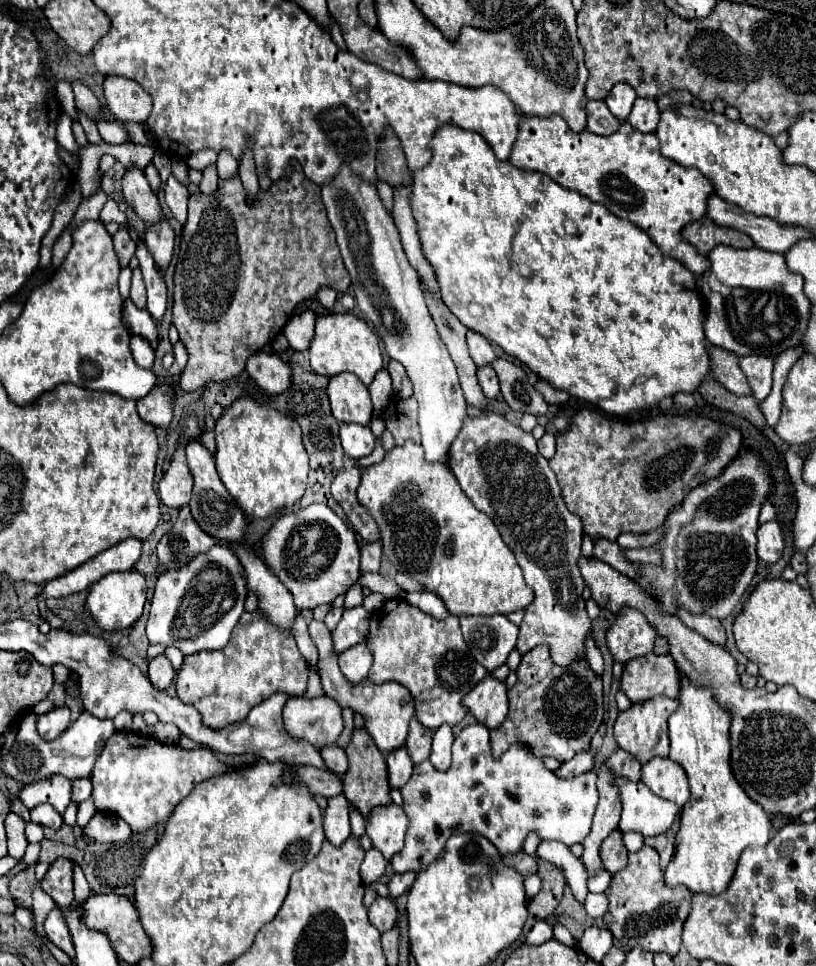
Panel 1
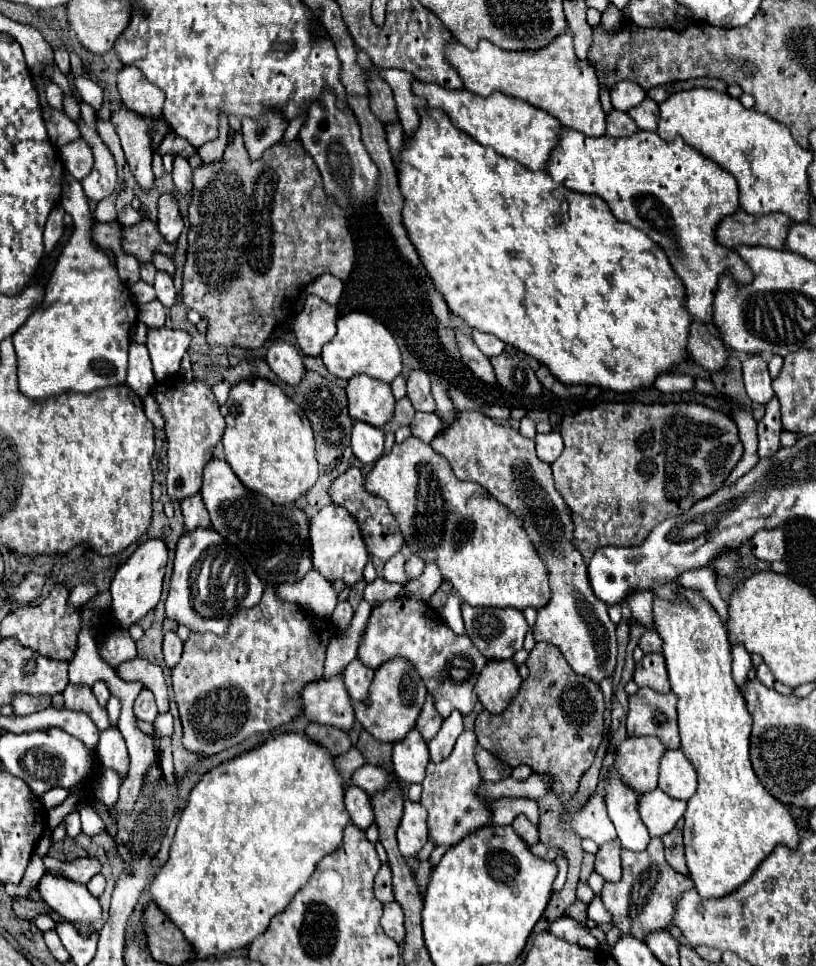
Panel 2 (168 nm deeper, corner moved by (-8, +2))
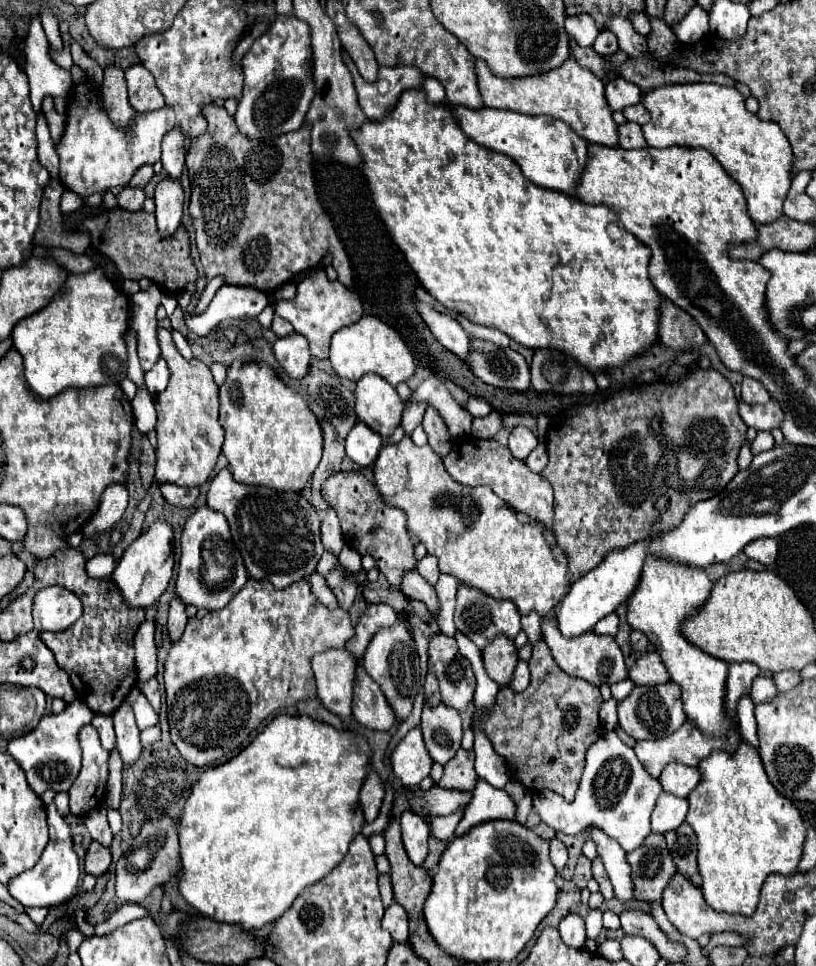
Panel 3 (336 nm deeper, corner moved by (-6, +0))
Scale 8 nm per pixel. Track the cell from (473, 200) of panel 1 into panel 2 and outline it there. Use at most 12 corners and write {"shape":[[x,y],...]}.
{"shape":[[422,108],[404,226],[564,384],[688,360],[666,252]]}

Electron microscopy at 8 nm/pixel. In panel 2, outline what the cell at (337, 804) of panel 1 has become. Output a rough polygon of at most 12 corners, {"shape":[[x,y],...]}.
{"shape":[[348,786],[344,804],[356,828],[372,824],[370,796]]}

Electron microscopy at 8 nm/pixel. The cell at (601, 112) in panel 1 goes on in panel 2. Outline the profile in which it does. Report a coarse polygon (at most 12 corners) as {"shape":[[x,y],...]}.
{"shape":[[626,112],[606,116],[606,136],[632,136],[638,126]]}

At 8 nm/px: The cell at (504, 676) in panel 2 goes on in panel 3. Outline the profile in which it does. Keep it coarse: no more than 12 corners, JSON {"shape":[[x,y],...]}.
{"shape":[[500,634],[482,650],[490,678],[508,686],[518,662],[514,640]]}

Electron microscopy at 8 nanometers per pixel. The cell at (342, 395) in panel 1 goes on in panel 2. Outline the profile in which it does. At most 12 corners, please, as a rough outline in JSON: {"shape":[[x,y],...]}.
{"shape":[[352,376],[348,412],[382,428],[394,414],[390,384]]}

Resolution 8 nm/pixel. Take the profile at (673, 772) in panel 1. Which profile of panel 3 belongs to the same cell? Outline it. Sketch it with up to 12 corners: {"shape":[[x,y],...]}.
{"shape":[[668,764],[660,774],[666,792],[686,798],[700,782],[698,768]]}

